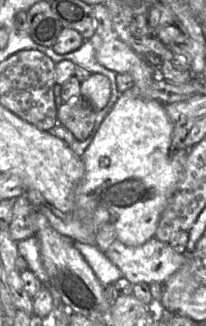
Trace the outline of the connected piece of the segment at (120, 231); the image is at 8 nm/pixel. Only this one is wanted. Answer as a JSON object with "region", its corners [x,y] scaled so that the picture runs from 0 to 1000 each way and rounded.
{"region":[[[539,101],[495,120],[500,132],[461,153],[471,187],[568,227],[631,227],[655,261],[583,291],[393,479],[413,531],[369,577],[364,653],[461,712],[490,687],[539,684],[568,736],[617,755],[670,755],[748,727],[782,653],[888,543],[893,509],[879,497],[888,479],[850,479],[835,466],[840,383],[806,347],[801,319],[680,298],[680,273],[709,270],[743,245],[791,242],[777,236],[777,209],[748,209],[563,104]]]}

